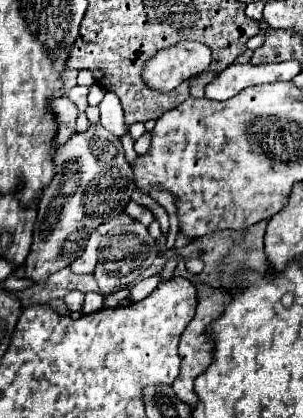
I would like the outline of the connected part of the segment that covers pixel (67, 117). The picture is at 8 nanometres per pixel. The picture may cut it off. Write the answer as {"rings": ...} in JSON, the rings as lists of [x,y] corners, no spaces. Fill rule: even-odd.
{"rings":[[[66,96],[54,98],[54,102],[50,104],[50,108],[58,116],[58,136],[56,136],[56,144],[64,144],[64,142],[70,140],[70,134],[76,134],[78,108]]]}

